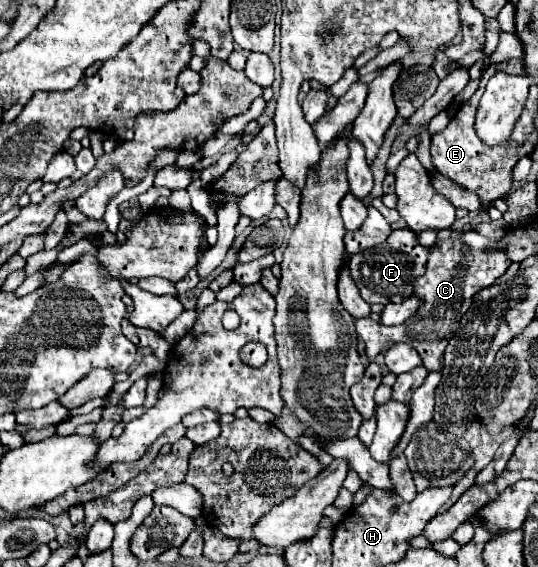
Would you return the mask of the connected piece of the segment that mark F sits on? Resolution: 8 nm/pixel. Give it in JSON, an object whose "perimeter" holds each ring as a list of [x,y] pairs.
{"perimeter":[[[410,228],[394,230],[386,242],[378,244],[378,248],[368,248],[364,252],[352,254],[350,256],[350,272],[354,282],[358,284],[362,298],[368,304],[382,304],[386,306],[388,302],[402,302],[414,294],[414,280],[426,270],[426,260],[428,260],[430,248],[418,244],[418,238]]]}

